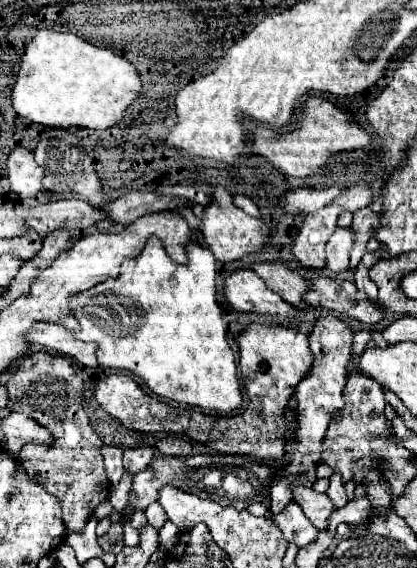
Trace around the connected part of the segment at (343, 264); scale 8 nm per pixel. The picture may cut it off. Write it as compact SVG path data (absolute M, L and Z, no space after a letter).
M337 229L327 241L327 269L341 273L349 265L349 251L353 247L353 231Z

